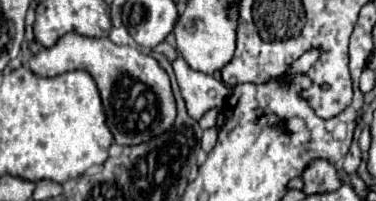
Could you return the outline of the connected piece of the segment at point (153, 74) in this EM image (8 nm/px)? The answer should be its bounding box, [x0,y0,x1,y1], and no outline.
[29,33,177,145]

